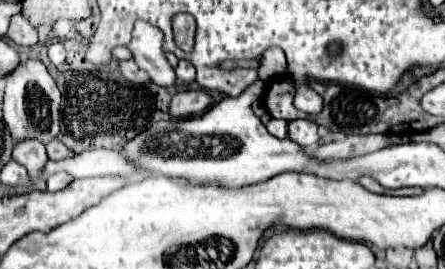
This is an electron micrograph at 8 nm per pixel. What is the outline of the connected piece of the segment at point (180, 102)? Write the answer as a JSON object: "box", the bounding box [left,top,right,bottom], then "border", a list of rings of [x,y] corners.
{"box":[168,91,212,119],"border":[[[180,91],[180,93],[172,95],[168,113],[172,119],[200,117],[206,113],[210,103],[212,103],[212,99],[206,91]]]}

